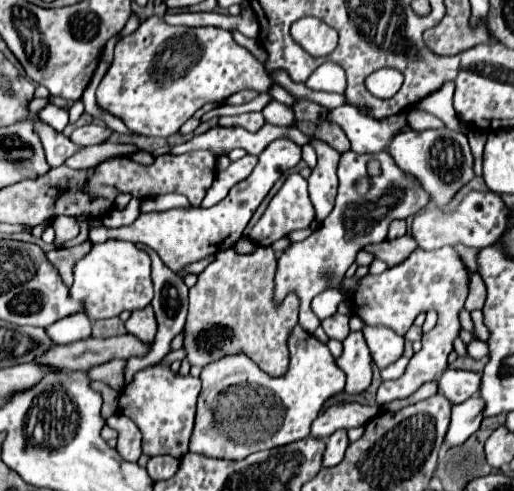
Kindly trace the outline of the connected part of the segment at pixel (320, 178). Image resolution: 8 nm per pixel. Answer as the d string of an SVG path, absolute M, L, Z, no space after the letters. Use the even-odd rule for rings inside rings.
M299 123L299 131L305 133L309 137L309 143L313 145L313 149L317 151L317 167L313 169L311 177L309 177L309 197L313 201L317 219L323 221L329 211L333 209L335 203L335 195L337 195L337 163L339 163L339 153L329 147L327 143L321 143L315 137L315 123Z

